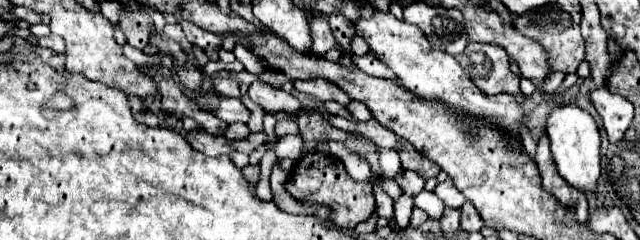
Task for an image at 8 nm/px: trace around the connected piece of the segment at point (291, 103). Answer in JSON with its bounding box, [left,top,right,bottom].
[249,80,301,118]

